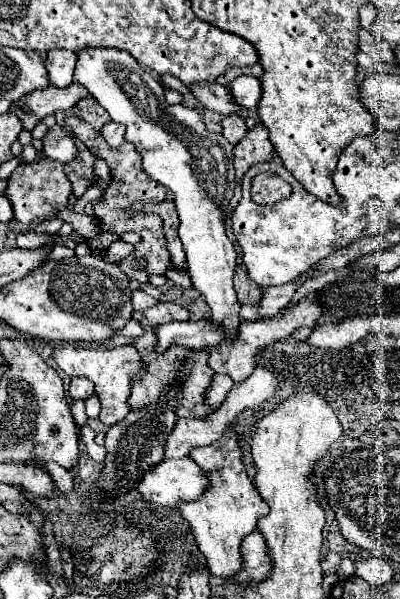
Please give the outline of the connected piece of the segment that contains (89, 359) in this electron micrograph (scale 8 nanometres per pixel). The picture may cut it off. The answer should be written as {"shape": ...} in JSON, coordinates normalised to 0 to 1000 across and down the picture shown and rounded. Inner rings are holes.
{"shape":[[[313,576],[313,579],[283,579],[283,583],[183,583],[183,579],[158,579],[158,583],[138,583],[138,603],[143,609],[173,626],[208,626],[218,633],[228,633],[238,639],[238,656],[253,666],[253,693],[248,699],[263,710],[283,710],[298,699],[308,699],[328,683],[323,683],[323,659],[328,659],[328,646],[333,636],[348,633],[348,626],[358,623],[358,599],[348,593],[348,586],[333,576]]]}

